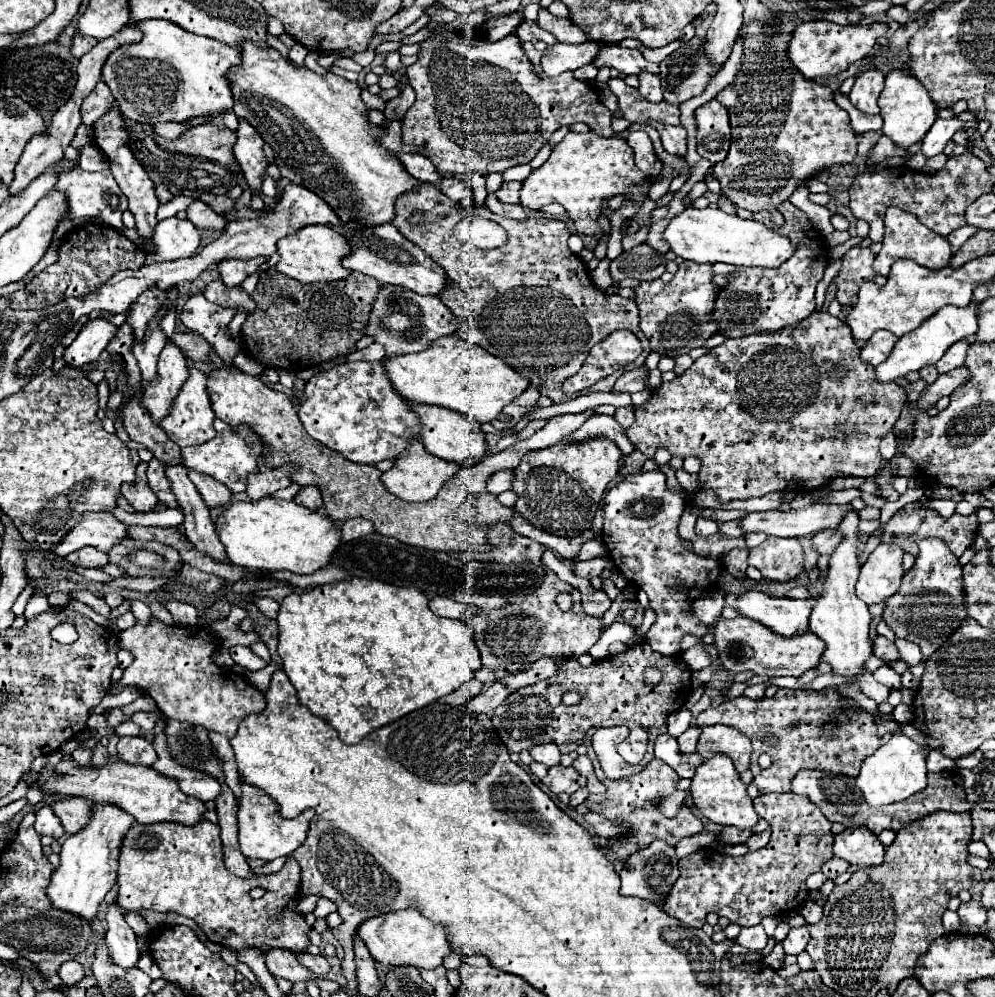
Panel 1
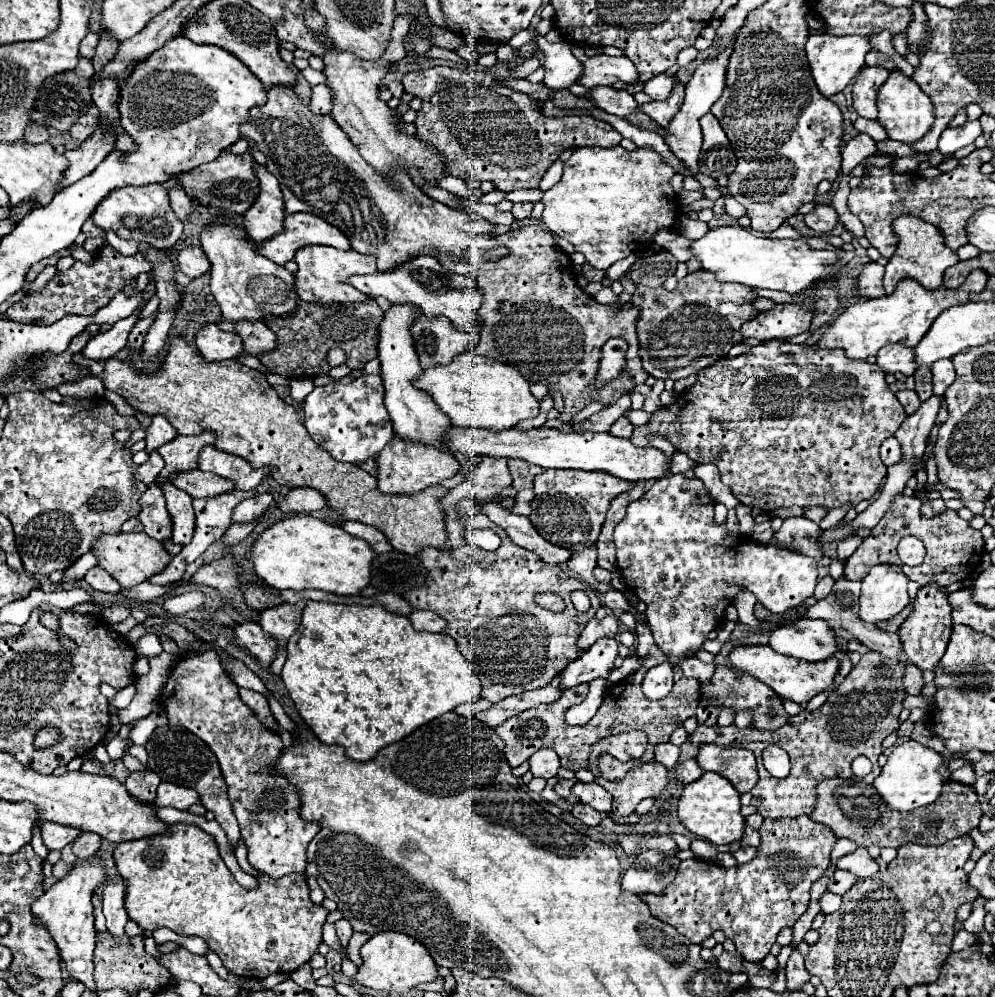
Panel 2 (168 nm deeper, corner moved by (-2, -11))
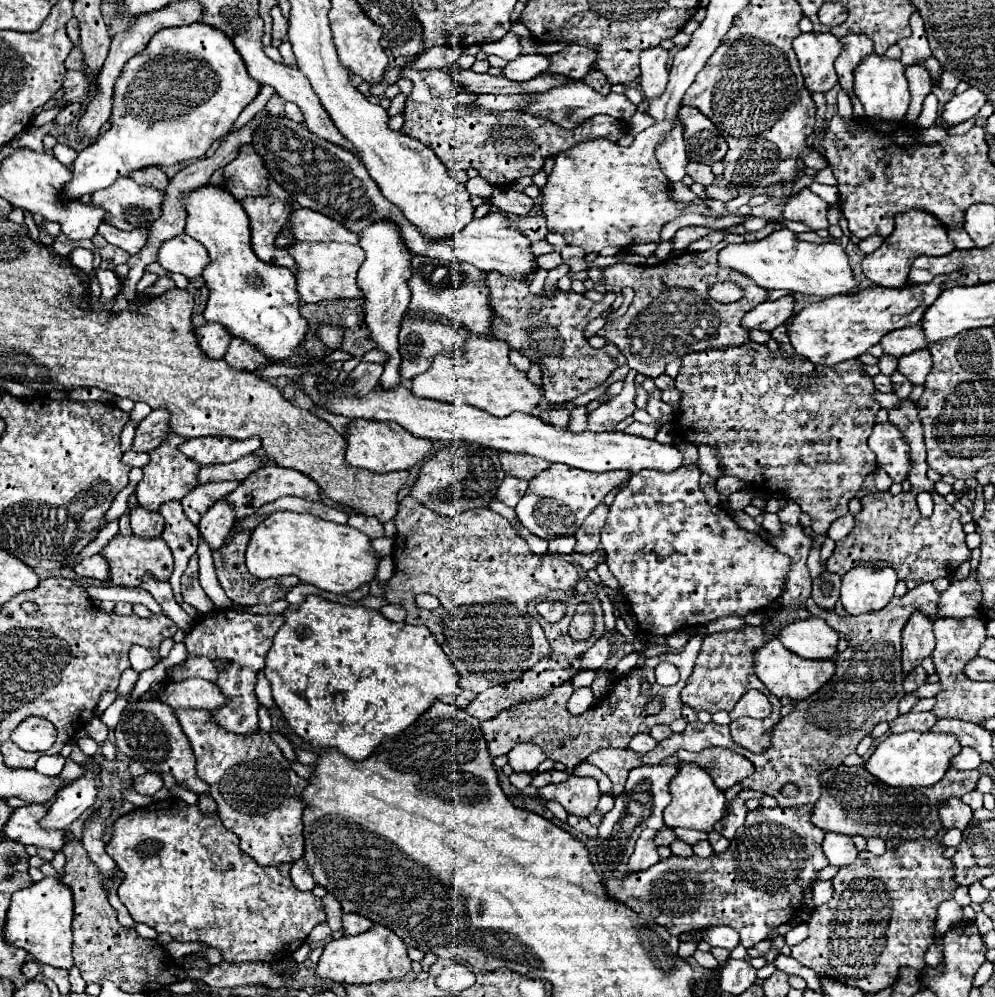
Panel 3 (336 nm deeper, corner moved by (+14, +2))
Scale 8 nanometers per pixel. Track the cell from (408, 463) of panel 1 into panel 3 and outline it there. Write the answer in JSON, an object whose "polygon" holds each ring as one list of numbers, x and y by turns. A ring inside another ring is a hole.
{"polygon":[[358,419,358,421,352,421,346,429,348,429,346,437,344,437,346,439,346,461,352,467,368,469,374,473,402,471,402,469,410,469,412,465,416,465,418,461,426,459,432,453,432,443,428,439,414,437,412,433,402,429,394,421,378,423,378,421]]}

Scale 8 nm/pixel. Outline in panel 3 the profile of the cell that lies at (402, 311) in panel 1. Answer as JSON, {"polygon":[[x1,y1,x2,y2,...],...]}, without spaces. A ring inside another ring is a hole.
{"polygon":[[404,319,402,321,402,329,398,335,398,343,400,343,400,377,404,377,404,381,412,381,416,375,424,373,430,365,432,359,440,353,444,355,452,355,452,357,460,357,460,353,464,353,464,343,470,337,468,329,452,329,448,325,438,325,434,321,422,321,422,319]]}

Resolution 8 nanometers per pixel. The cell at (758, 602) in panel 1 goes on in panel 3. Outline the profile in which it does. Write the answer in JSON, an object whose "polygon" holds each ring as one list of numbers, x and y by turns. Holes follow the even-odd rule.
{"polygon":[[818,617,794,621,778,635,782,645,804,659,834,659,838,647,838,633]]}

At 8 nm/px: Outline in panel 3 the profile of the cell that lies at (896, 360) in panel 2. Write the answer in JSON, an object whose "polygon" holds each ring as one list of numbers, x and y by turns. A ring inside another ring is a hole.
{"polygon":[[912,325,912,327,902,327,892,333,888,333,880,341,882,349,886,355,902,357,908,353,914,353,916,349,926,349,928,341,924,341,924,329,922,325]]}

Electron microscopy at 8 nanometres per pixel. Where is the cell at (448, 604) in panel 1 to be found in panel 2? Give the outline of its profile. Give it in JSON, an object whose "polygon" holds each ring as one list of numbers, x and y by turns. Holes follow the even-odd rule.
{"polygon":[[416,610,410,614,410,620,416,630,426,630,426,632,442,632,448,626,448,622,444,622,444,618,440,618,432,610]]}

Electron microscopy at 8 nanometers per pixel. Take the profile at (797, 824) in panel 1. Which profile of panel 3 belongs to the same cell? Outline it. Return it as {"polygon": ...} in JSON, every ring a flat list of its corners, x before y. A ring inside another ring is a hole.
{"polygon":[[804,805,800,811,782,807,760,807,748,811,744,825,736,831,736,837,730,841,730,847,724,853,714,853,706,859,700,859,696,855,688,859,672,855,664,861,658,861,646,871,628,875,622,881,604,881,606,893,614,901,628,905,644,921,666,927,674,937,688,931,704,931,708,927,728,925,740,935,740,943,744,947,754,947,756,943,766,939,772,929,790,923,800,913,804,891,818,879,818,871,828,865,828,859,822,853,824,831,812,825,810,813,806,811,808,807,812,813,814,805]]}

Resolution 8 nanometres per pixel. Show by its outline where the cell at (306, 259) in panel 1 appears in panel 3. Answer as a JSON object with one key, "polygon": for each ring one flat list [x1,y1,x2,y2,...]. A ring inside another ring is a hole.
{"polygon":[[294,243,290,255,296,259,298,293,304,303,320,303,324,299,358,299,362,297,356,285,356,273,364,261,360,245,350,243]]}

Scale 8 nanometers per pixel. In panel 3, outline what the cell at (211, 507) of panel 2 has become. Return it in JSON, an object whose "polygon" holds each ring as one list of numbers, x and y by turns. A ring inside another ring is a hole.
{"polygon":[[228,481,228,483,206,483,198,485,188,497,182,499,182,509,186,517,198,525,202,515,220,499,230,495,238,487,238,481]]}

